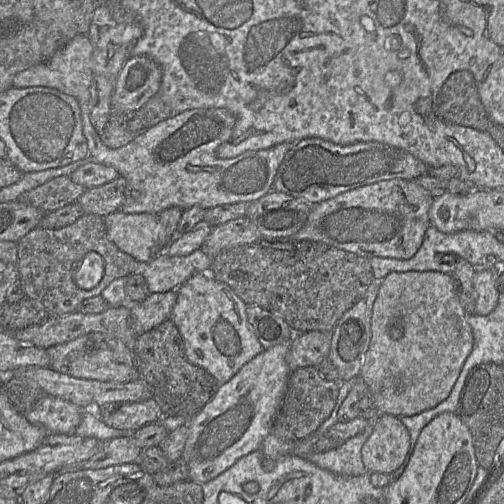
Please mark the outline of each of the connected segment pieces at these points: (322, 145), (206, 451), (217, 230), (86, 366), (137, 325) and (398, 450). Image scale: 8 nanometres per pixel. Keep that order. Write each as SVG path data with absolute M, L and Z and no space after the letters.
M319 137L293 143L280 164L273 190L289 194L309 204L331 199L343 192L382 180L414 180L426 175L429 167L411 153L377 141L339 145Z
M286 342L264 349L243 365L228 382L220 385L212 399L195 416L191 417L181 456L188 466L188 480L200 485L211 481L241 457L260 449L264 438L272 433L291 373L286 361L289 344L290 342Z
M242 216L213 227L201 249L207 256L213 258L225 249L252 244L261 238L262 235L256 225L248 217Z
M92 332L69 342L46 348L49 367L75 378L104 382L130 382L138 377L133 351L120 340L100 332Z
M170 290L150 293L140 302L126 302L130 305L134 332L140 335L169 319L176 299L176 290Z
M380 414L361 449L363 464L370 473L391 474L403 463L409 444L409 432L400 418Z

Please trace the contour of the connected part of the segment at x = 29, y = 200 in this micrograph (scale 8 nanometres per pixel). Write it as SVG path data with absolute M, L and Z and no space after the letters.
M59 176L22 194L18 200L47 214L77 201L86 190L69 176Z

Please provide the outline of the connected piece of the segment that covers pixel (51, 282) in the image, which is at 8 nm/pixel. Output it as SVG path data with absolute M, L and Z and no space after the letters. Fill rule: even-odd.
M85 214L73 224L59 229L37 226L16 243L18 283L22 286L25 296L40 305L49 314L64 315L76 311L83 300L101 295L114 279L138 273L141 265L109 240L103 217L95 214ZM92 251L102 256L104 274L95 287L85 290L79 288L75 283L74 270L85 254Z

